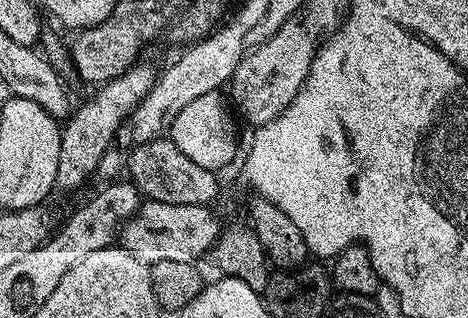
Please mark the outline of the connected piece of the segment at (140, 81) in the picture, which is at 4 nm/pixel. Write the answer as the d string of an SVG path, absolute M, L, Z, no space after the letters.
M137 63L114 79L103 82L96 98L89 105L75 106L74 112L63 122L58 151L56 189L80 189L99 170L102 155L113 148L121 123L138 107L141 99L152 89L158 76L157 66Z

